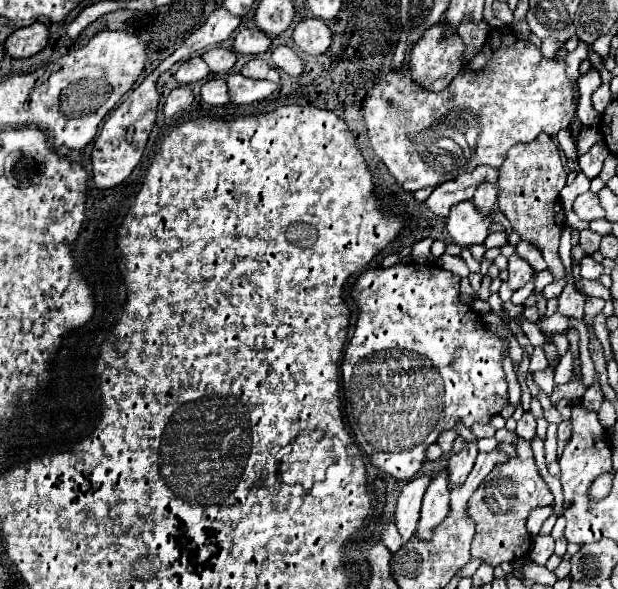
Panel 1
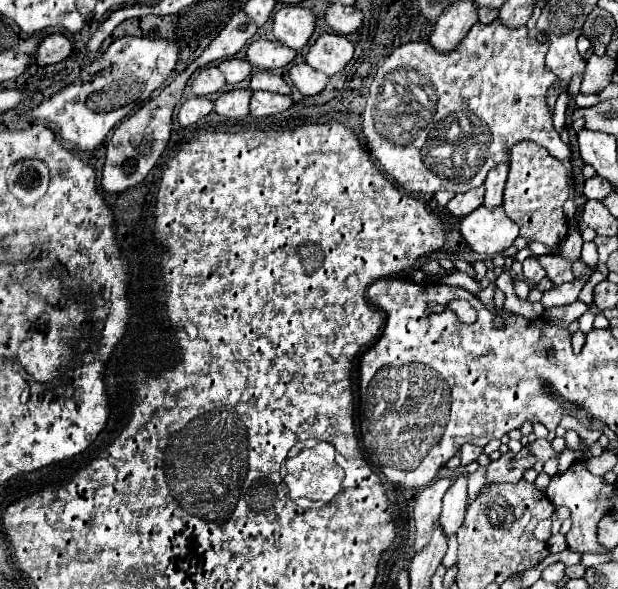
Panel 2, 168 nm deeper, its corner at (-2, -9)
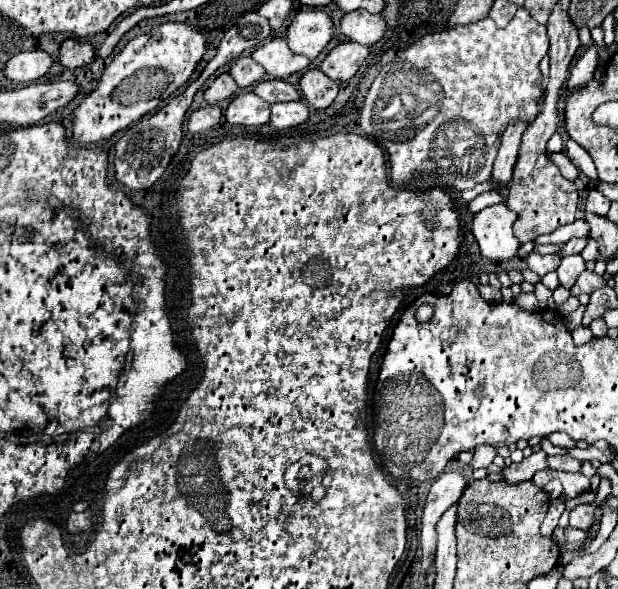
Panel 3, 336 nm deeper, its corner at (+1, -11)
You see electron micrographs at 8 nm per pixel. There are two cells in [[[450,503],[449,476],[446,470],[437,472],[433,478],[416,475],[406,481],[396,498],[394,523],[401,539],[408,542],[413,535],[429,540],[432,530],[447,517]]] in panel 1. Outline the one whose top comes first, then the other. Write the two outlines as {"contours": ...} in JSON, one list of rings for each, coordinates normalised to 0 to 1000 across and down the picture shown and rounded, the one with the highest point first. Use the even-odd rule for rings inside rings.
{"contours":[[[[722,798],[707,801],[697,812],[683,846],[675,912],[694,917],[699,900],[723,878],[728,854],[727,808]]],[[[673,806],[654,820],[641,846],[638,888],[654,920],[675,905],[683,846],[696,815],[694,808]]]]}

